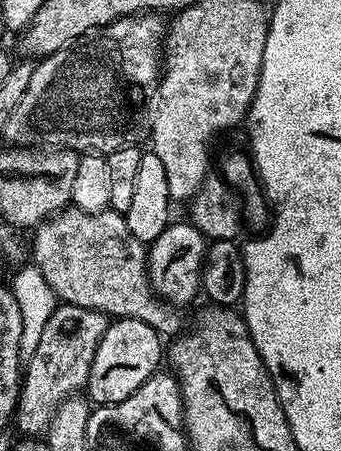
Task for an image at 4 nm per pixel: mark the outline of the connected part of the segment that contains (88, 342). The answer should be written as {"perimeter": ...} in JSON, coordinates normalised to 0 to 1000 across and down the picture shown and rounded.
{"perimeter":[[[176,672],[155,705],[132,714],[132,732],[109,758],[109,776],[73,803],[62,834],[62,867],[50,907],[50,940],[67,962],[126,962],[150,942],[167,900],[191,882],[252,863],[261,820],[273,812],[273,785],[308,741],[320,710],[284,687],[249,678]]]}

